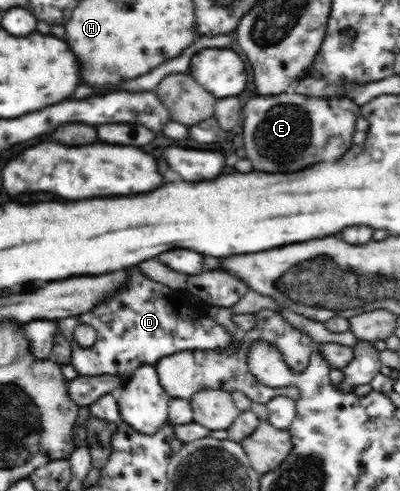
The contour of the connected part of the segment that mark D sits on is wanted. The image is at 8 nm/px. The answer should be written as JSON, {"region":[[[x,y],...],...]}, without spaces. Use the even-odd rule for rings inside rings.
{"region":[[[134,269],[122,287],[104,301],[96,303],[91,313],[55,320],[58,323],[58,333],[70,342],[70,364],[78,376],[118,375],[122,376],[123,385],[126,385],[140,366],[155,366],[160,358],[167,355],[186,350],[223,350],[230,345],[233,336],[215,320],[204,317],[202,321],[182,321],[180,311],[172,309],[172,303],[164,295],[164,286],[146,276],[140,269]],[[84,324],[96,330],[93,346],[80,346],[74,340],[74,329]]]}

